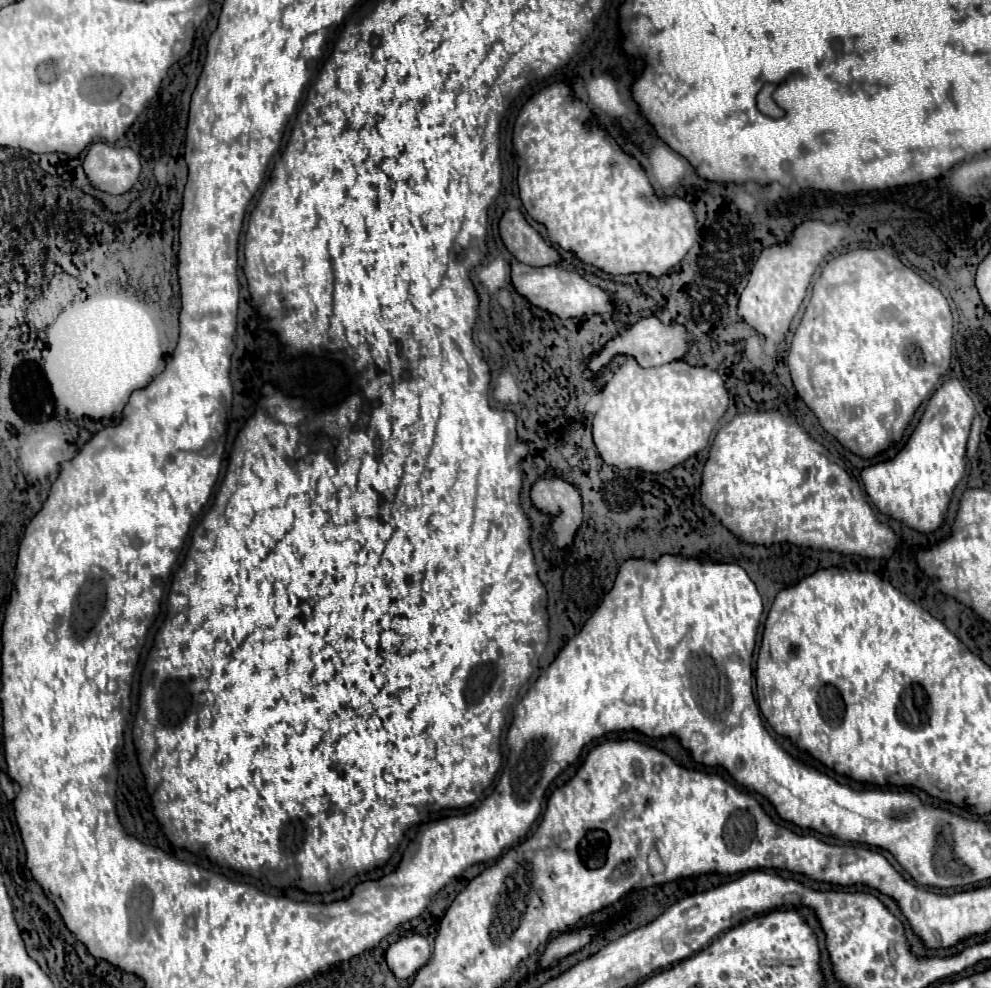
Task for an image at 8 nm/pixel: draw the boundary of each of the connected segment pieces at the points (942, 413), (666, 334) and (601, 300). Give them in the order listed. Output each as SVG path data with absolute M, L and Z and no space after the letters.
M957 380L945 382L927 402L921 422L905 448L893 460L869 466L861 472L865 492L881 514L891 516L921 534L931 534L945 524L953 490L965 476L967 438L973 414L973 402L963 386Z
M655 316L643 318L635 322L633 326L625 328L625 332L611 338L599 352L593 352L587 360L587 368L591 372L599 372L603 366L607 366L617 356L633 356L639 366L661 366L673 360L679 360L687 352L687 332L681 324L661 324Z
M513 262L511 264L511 284L531 306L537 306L545 312L559 316L559 318L613 312L613 296L611 294L603 292L597 286L591 286L583 276L579 276L575 272L567 272L555 264L535 268L535 266L527 266L521 262Z

